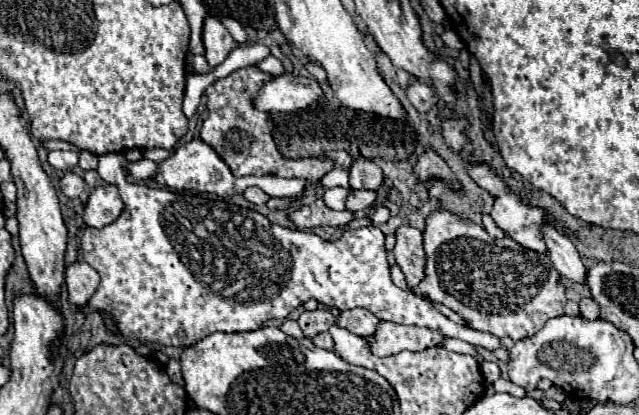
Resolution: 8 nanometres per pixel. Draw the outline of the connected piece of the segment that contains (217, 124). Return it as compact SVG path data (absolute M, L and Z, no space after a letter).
M243 67L233 71L229 77L215 81L207 87L207 109L209 117L203 121L201 139L215 149L215 153L229 165L235 177L243 175L279 175L279 177L301 177L309 183L327 175L333 169L331 159L285 159L277 151L277 145L271 137L271 117L269 113L257 111L253 105L253 97L259 87L269 81L271 75L261 73L257 67Z

